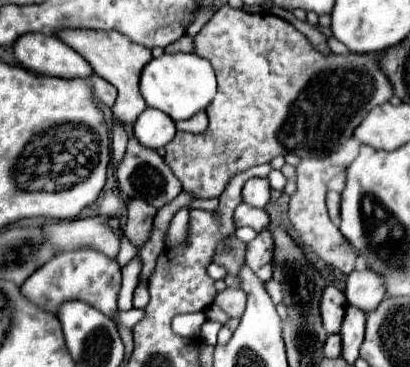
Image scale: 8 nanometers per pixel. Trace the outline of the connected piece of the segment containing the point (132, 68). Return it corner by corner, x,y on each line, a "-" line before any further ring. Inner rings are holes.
66,29
66,31
58,31
58,39
62,39
76,53
80,53
92,65
94,73
98,73
118,89
118,99
112,107
112,119
122,125
132,125
138,119
138,115
146,109
146,101
138,89
138,81
146,63
152,61
152,51
142,45
134,45
120,33
106,33
106,31

